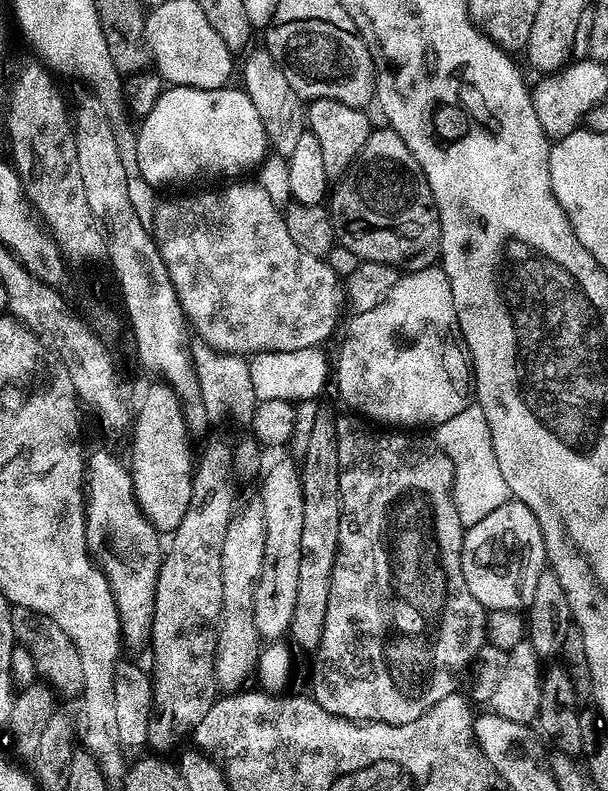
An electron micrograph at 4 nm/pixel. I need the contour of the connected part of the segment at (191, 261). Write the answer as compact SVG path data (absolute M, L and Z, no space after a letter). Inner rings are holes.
M228 182L225 188L220 188L217 192L196 192L193 196L176 196L173 200L164 200L161 199L159 203L157 203L151 217L150 217L150 231L152 234L153 240L156 241L156 245L158 246L158 250L162 254L162 258L166 262L166 270L170 274L170 282L174 286L174 290L178 294L178 302L182 306L182 310L184 311L185 321L190 325L191 331L193 333L196 332L201 341L211 346L214 350L218 350L219 352L229 352L231 356L242 356L245 358L251 357L251 352L253 354L263 354L263 353L275 353L282 351L296 351L296 350L305 350L306 347L316 347L319 348L324 344L323 340L327 338L328 335L331 334L332 331L336 328L336 323L340 320L340 308L342 312L342 305L344 304L344 294L342 291L342 280L341 277L336 276L334 274L334 270L330 270L330 266L328 265L327 259L315 256L314 254L306 254L300 250L298 246L298 242L294 242L294 238L290 238L290 230L286 230L286 222L284 221L284 213L278 207L275 202L270 198L270 194L266 194L266 190L263 186L260 185L259 182L252 182L252 184L240 184L244 182Z

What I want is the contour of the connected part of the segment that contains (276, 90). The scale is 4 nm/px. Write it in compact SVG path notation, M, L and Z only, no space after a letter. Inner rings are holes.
M260 48L247 58L242 74L244 76L242 86L258 111L258 116L262 118L269 147L275 155L288 159L290 154L294 154L295 145L307 129L305 101L291 89L286 74L282 73L281 67L274 62L267 49Z

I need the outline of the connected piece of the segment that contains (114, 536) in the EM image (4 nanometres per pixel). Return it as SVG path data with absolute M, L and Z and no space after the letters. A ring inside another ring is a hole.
M108 452L91 453L86 466L86 542L104 577L110 582L120 615L120 635L125 649L140 652L152 639L156 579L162 559L161 533L142 514L134 494L127 463Z

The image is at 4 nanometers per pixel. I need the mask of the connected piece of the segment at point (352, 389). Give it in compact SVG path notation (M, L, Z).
M433 266L423 268L417 272L407 272L401 275L400 281L374 306L374 310L355 313L348 324L348 333L344 336L344 341L340 344L340 353L334 356L334 382L336 378L336 388L340 391L340 396L349 404L353 413L367 418L380 426L387 426L392 430L424 430L427 424L439 426L442 422L450 422L454 414L462 414L468 404L474 400L474 377L472 374L472 357L468 355L468 347L464 344L464 335L458 326L458 310L454 310L454 294L450 290L450 278L446 278L443 267Z

